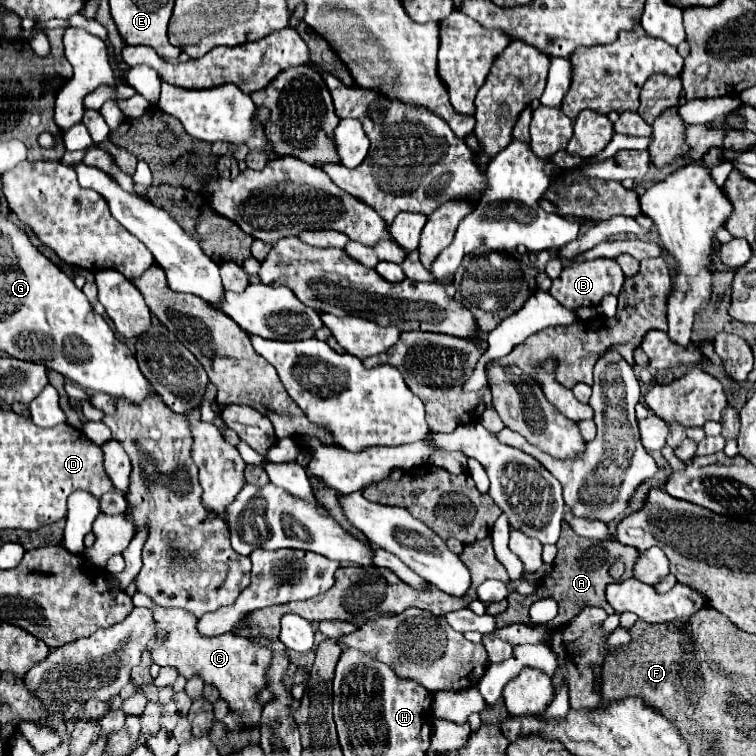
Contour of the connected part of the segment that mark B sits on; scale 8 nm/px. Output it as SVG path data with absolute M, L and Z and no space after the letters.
M598 258L598 260L592 260L592 262L572 264L572 266L564 268L562 274L556 280L552 280L552 286L550 286L548 292L568 310L578 310L582 306L596 308L606 294L618 296L622 286L624 286L624 280L626 280L626 276L624 276L624 272L622 272L622 268L618 266L616 260Z

